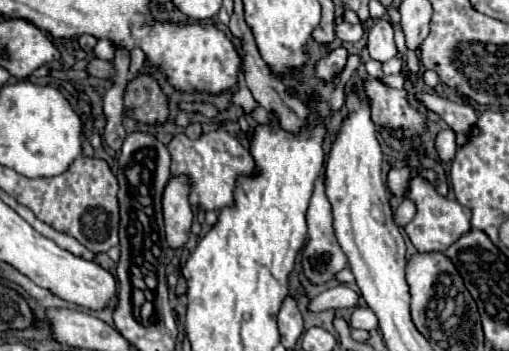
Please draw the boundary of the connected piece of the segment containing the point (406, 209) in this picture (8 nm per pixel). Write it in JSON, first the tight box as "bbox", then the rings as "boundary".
{"bbox":[395,197,417,227],"boundary":[[[405,197],[403,203],[401,203],[401,205],[397,207],[397,211],[395,211],[395,223],[401,225],[401,227],[407,225],[407,223],[415,217],[415,211],[417,211],[417,209],[415,209],[413,201],[411,201],[409,197]]]}

